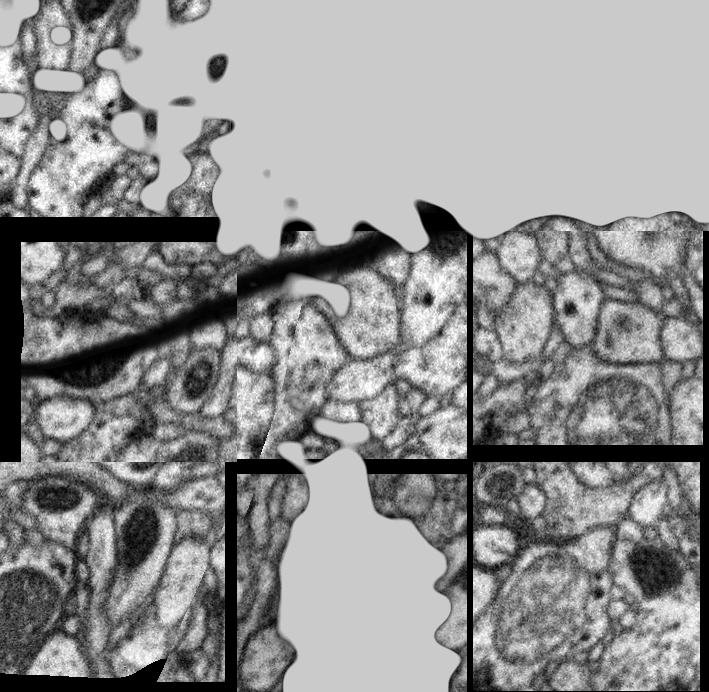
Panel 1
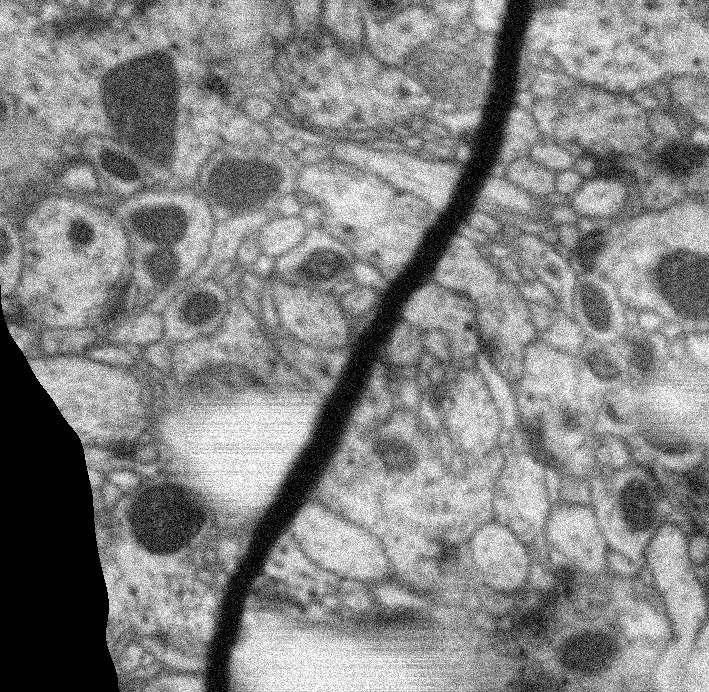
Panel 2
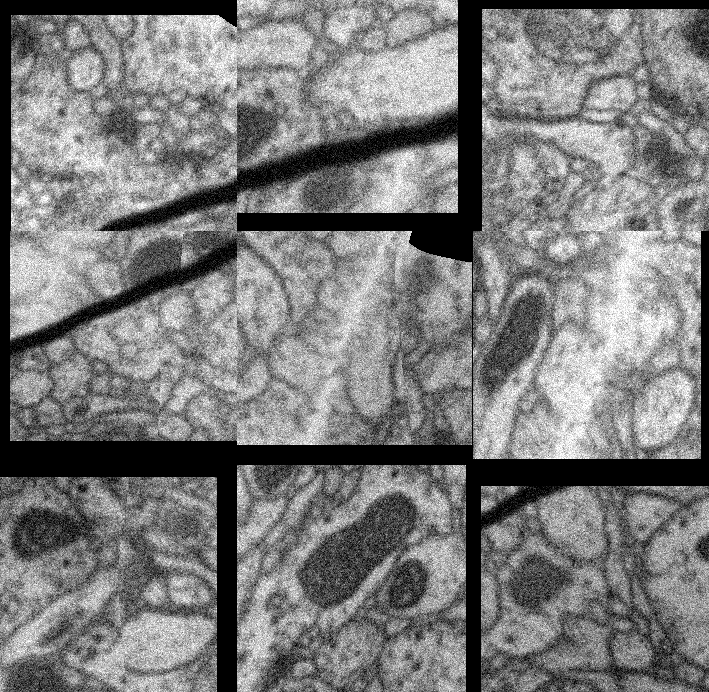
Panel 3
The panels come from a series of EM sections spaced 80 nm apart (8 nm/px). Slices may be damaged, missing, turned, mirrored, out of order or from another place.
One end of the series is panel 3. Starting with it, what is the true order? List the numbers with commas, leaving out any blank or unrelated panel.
3, 1, 2

